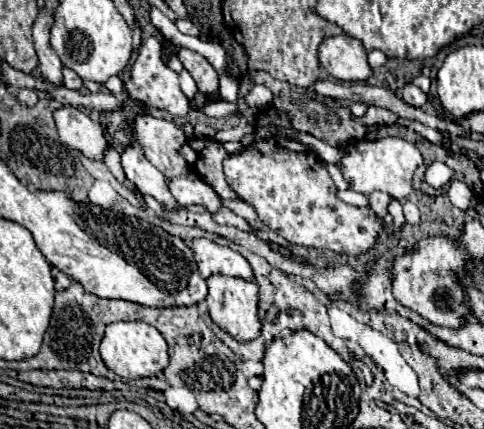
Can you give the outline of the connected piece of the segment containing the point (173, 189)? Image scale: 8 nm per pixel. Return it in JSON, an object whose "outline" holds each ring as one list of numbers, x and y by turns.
{"outline":[[174,177,174,179,168,179,166,185,168,185,168,191,172,193,172,197,182,207,202,203,210,213,216,213,220,209,220,201,218,201,216,191,202,179,190,181,188,177]]}

